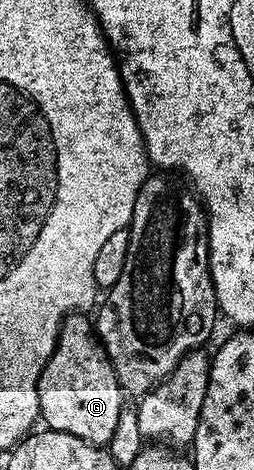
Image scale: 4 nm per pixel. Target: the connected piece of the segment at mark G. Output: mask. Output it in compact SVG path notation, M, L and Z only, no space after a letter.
M81 312L68 314L63 320L61 331L57 337L57 347L43 368L39 376L39 408L41 409L40 421L48 429L67 432L71 436L79 436L79 440L90 442L93 446L108 447L109 441L115 436L115 424L119 424L119 416L123 409L123 391L117 380L117 374L113 371L113 365L101 347L95 333L92 321L85 319Z

